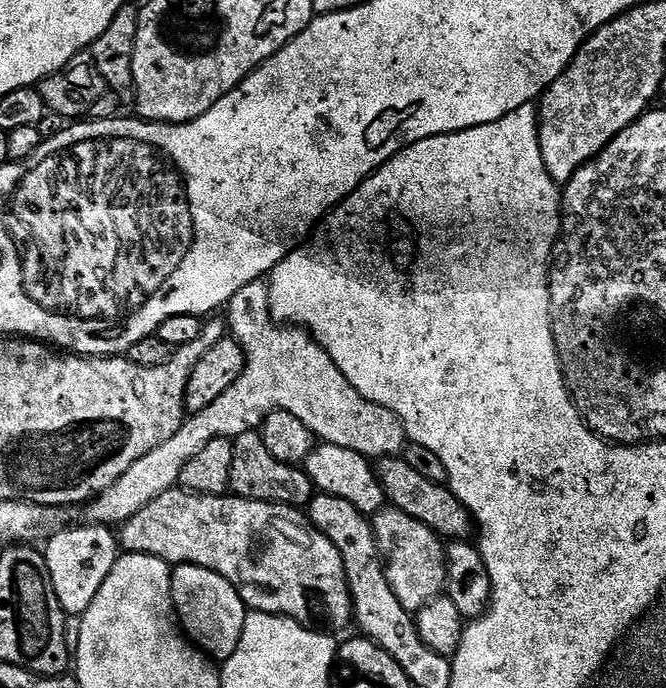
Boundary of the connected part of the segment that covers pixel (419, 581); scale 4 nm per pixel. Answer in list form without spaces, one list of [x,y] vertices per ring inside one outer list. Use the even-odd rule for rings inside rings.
[[[385,506],[375,513],[372,529],[380,547],[390,590],[394,590],[394,598],[402,602],[406,611],[413,614],[420,612],[422,606],[426,606],[445,591],[448,582],[445,541],[431,528],[418,522],[418,518],[410,518],[410,514],[391,506]]]

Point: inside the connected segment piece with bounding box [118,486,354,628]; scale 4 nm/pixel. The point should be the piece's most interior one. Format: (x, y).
(278, 561)

